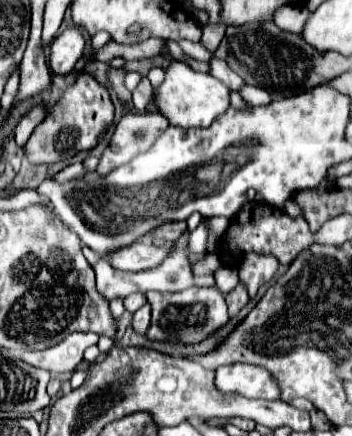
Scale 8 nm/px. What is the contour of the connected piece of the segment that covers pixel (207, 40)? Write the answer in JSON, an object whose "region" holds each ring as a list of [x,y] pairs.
{"region":[[[204,29],[204,33],[202,33],[202,43],[210,49],[210,51],[216,51],[218,49],[218,45],[220,45],[220,41],[222,41],[222,29]]]}

